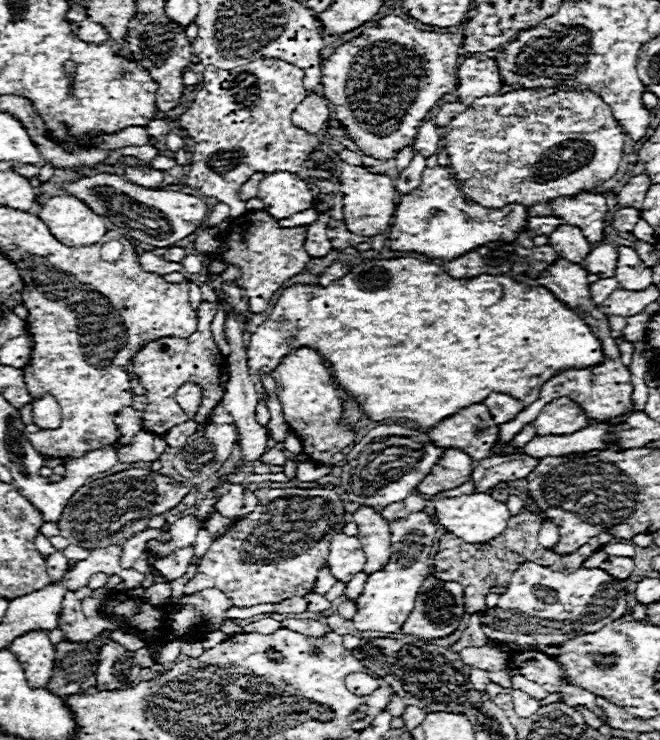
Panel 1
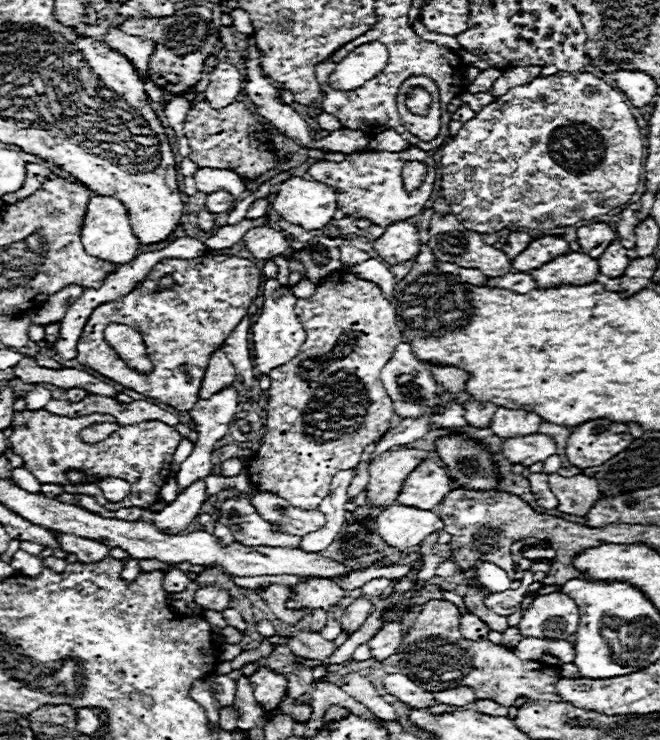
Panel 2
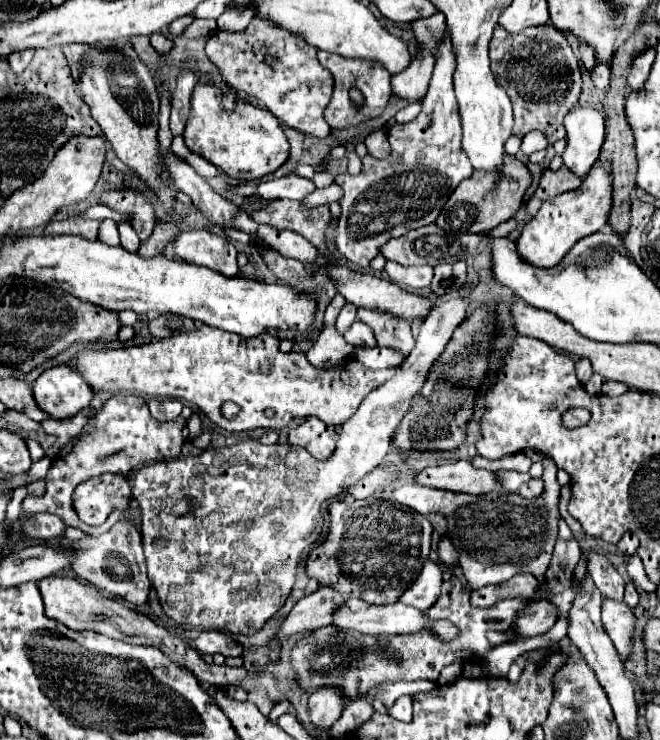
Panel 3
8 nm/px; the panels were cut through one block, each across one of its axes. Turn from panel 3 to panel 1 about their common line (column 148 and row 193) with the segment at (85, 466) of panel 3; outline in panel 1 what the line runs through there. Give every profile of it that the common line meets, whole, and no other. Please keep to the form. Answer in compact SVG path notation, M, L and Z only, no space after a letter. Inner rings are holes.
M436 166L422 172L420 186L400 198L396 208L394 224L390 228L390 240L386 246L400 252L418 252L430 258L442 258L444 262L462 256L478 244L486 242L512 242L526 228L526 208L520 204L510 204L504 208L484 208L470 202L460 190L456 180L448 174L448 168Z

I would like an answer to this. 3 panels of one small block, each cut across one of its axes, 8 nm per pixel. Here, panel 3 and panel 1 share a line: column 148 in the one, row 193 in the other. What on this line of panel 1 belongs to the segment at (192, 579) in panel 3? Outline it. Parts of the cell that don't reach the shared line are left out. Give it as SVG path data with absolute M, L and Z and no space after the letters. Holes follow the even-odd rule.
M530 88L508 94L476 98L466 112L452 118L446 126L444 148L450 156L450 168L468 200L488 208L504 204L534 206L560 196L574 196L580 190L592 190L610 180L624 156L624 132L620 130L610 106L592 90Z

